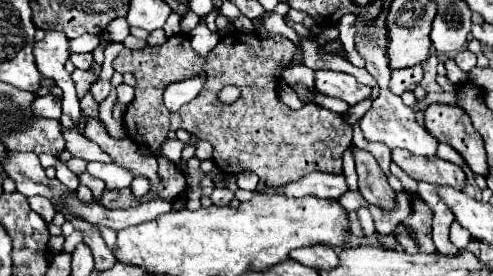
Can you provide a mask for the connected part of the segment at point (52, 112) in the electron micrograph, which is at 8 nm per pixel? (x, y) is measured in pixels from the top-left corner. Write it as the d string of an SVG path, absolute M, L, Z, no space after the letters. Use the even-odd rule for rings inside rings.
M37 96L33 102L31 102L31 112L33 116L39 116L39 118L55 118L59 120L61 118L61 102L59 98L55 96Z

